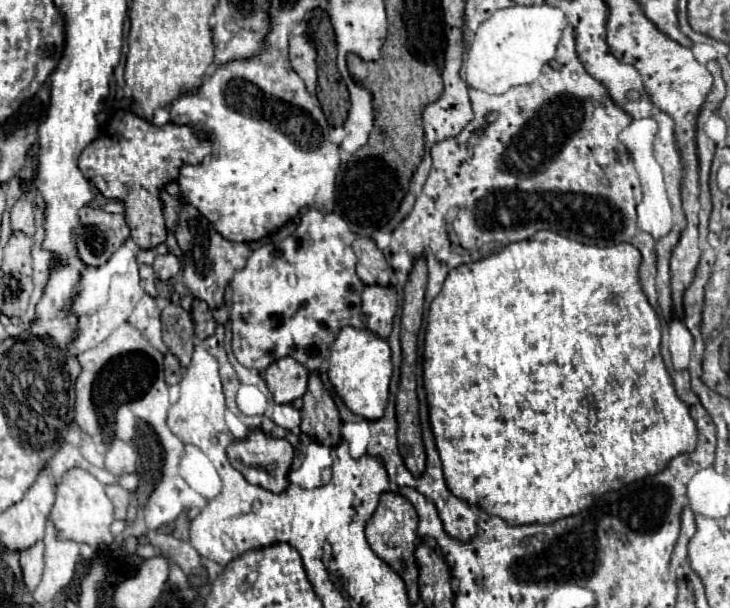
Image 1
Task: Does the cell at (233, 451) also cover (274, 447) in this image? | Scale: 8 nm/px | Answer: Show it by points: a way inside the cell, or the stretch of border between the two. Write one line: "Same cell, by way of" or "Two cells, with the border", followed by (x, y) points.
Same cell, by way of (245, 454), (268, 459)

